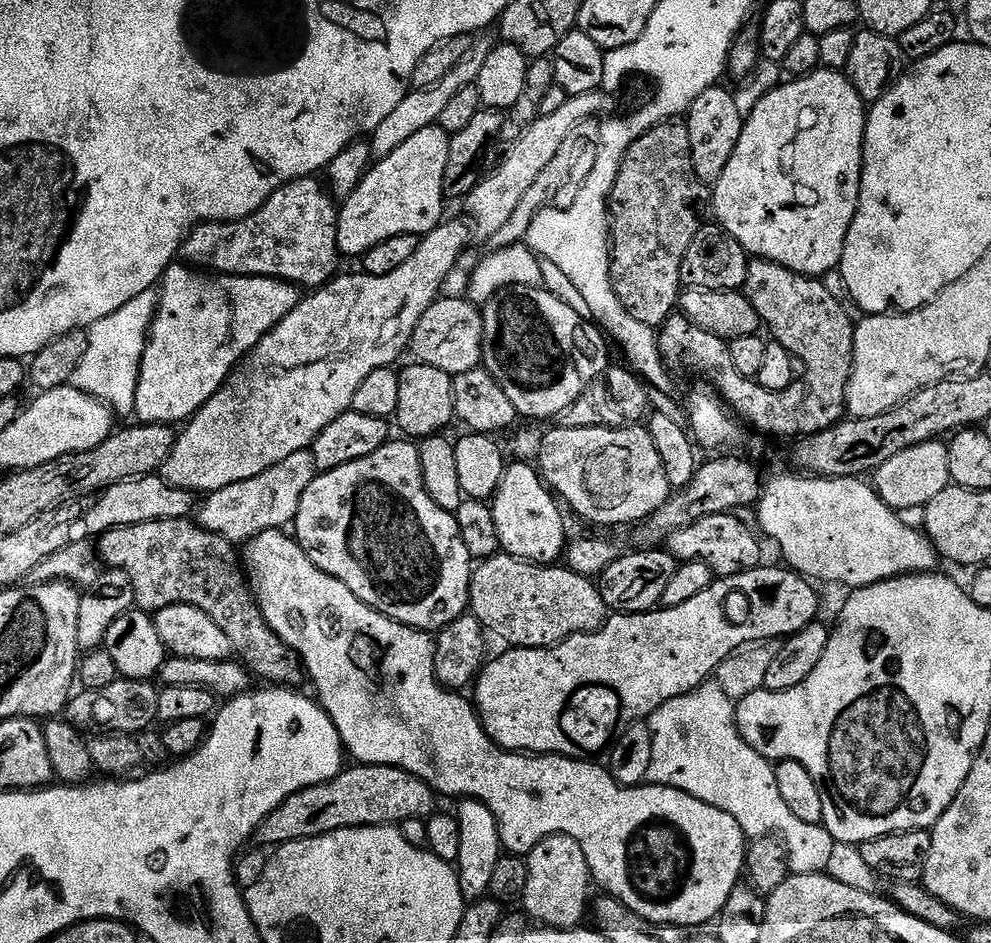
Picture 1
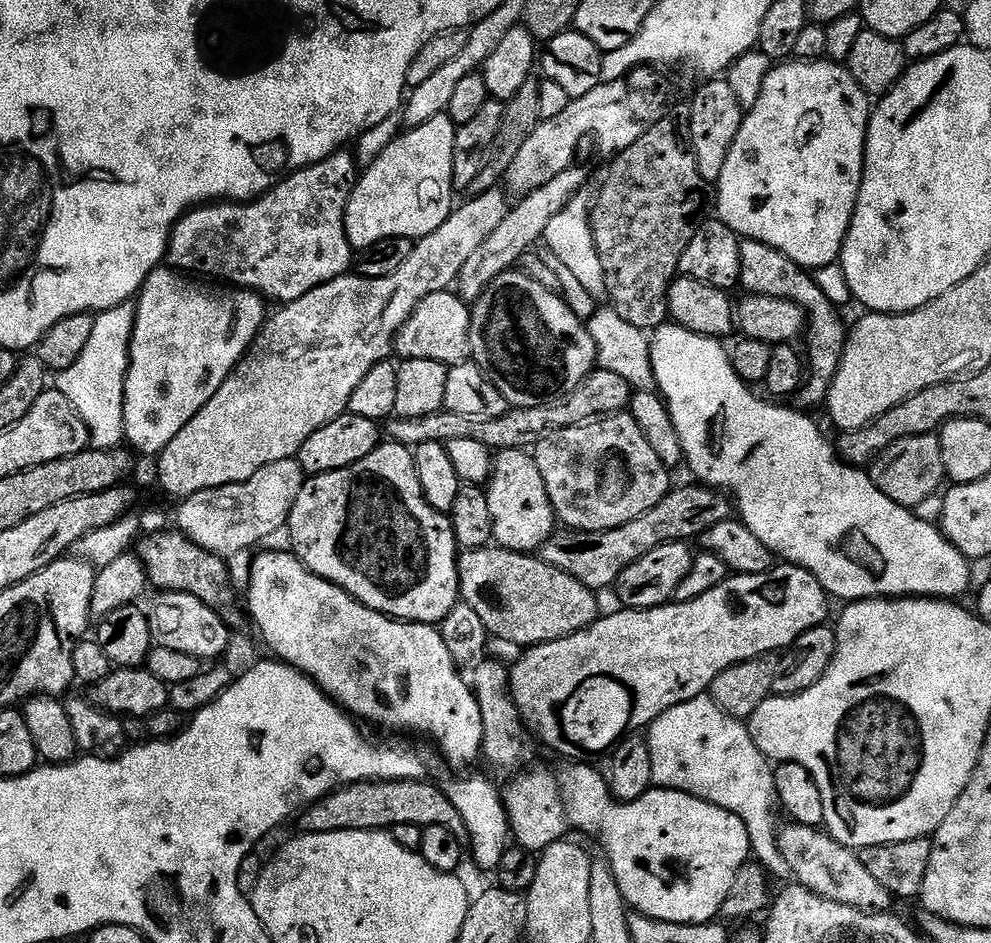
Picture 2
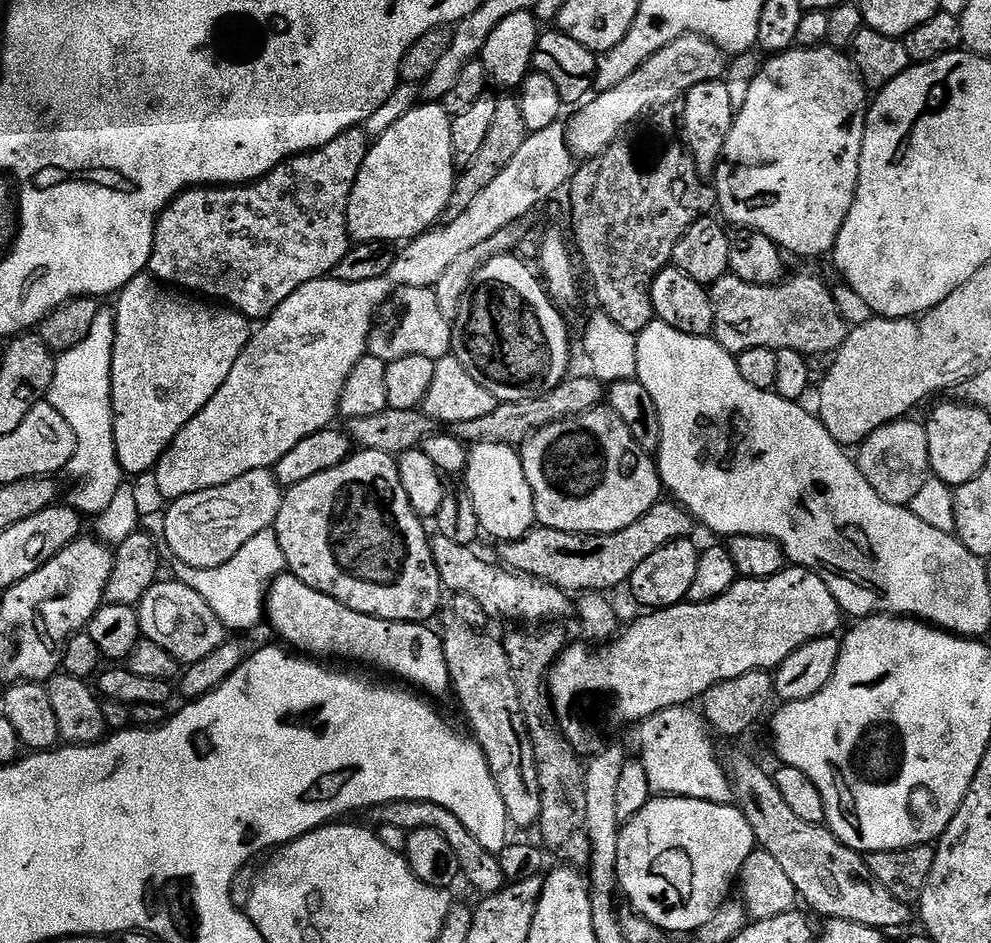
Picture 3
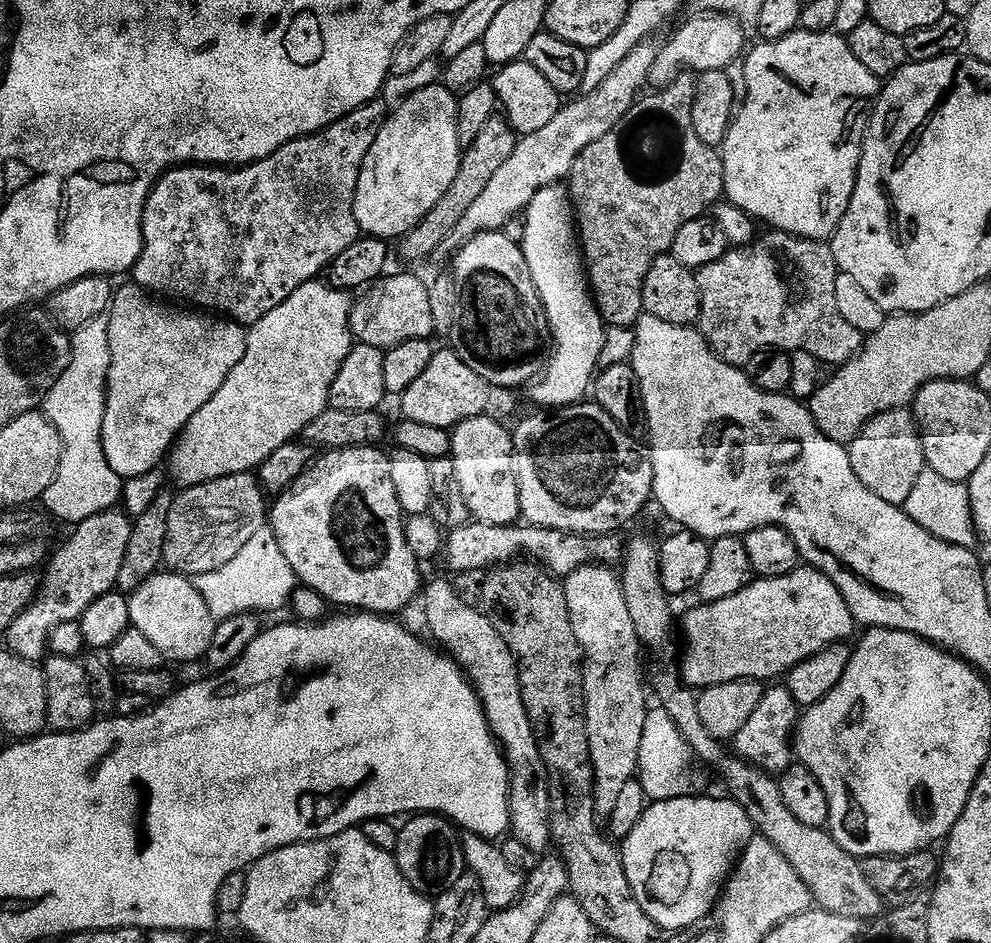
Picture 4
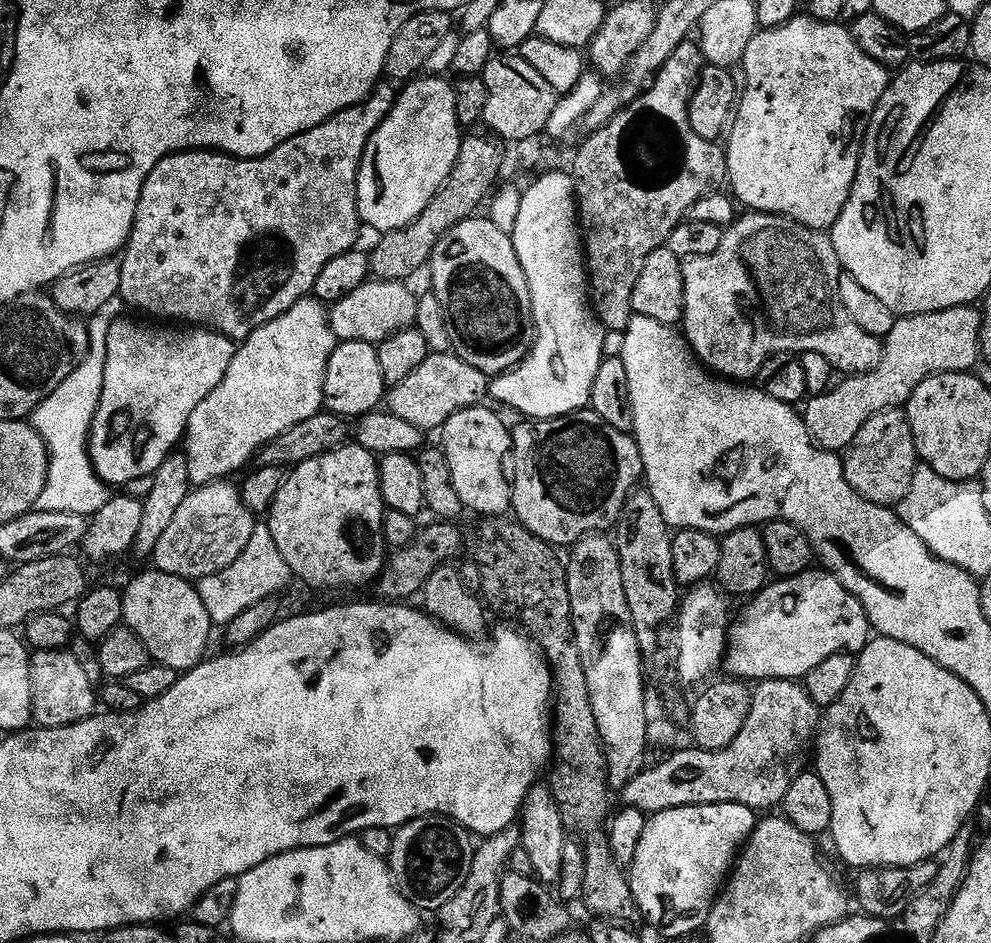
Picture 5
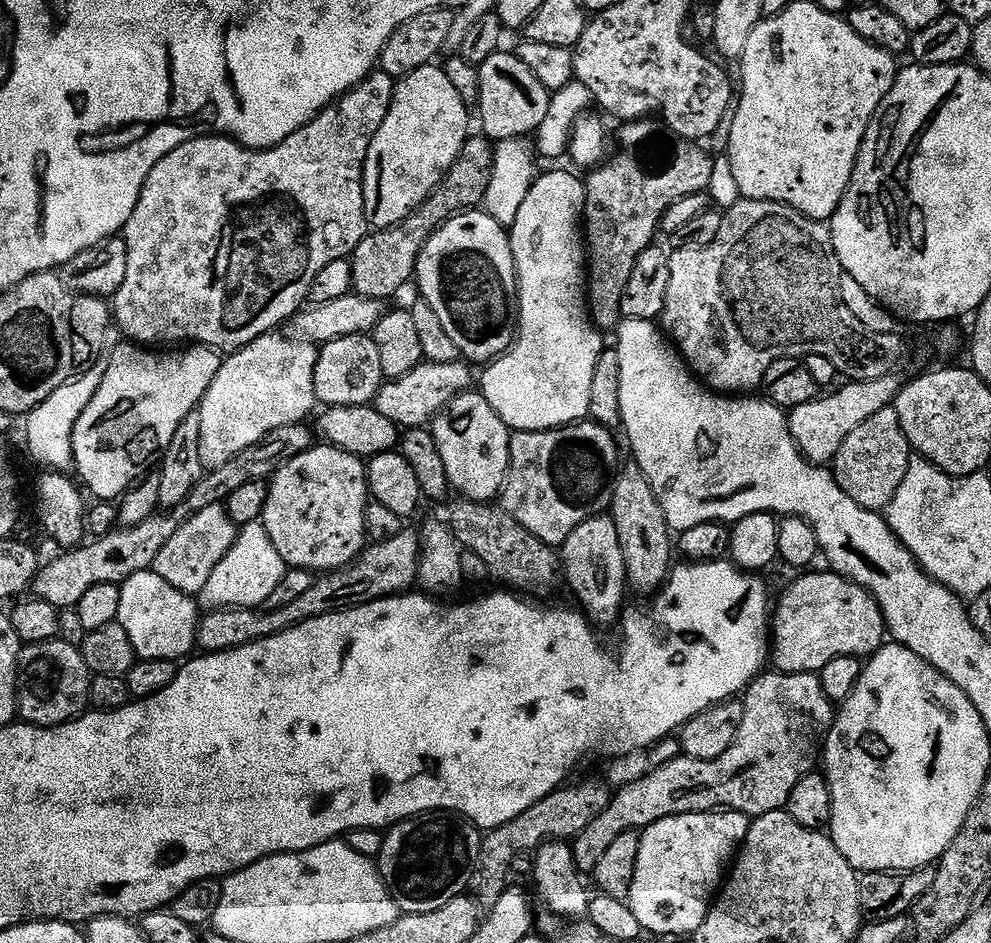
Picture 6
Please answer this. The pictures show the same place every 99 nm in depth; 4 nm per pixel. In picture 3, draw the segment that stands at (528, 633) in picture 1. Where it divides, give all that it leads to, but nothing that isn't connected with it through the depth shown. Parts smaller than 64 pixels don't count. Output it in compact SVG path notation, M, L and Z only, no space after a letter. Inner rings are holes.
M439 534L431 537L432 553L434 554L434 562L436 569L440 575L441 585L445 589L449 588L449 593L455 594L462 592L470 594L470 598L474 598L482 606L482 610L486 610L486 614L490 618L496 616L500 620L520 620L521 625L524 626L540 626L545 622L564 622L568 615L573 615L574 600L569 593L563 592L558 586L554 586L545 580L539 580L536 576L528 576L525 572L514 572L511 568L501 566L499 563L493 562L491 564L488 560L483 560L475 551L475 547L467 544L459 544L453 542L451 538L446 538Z

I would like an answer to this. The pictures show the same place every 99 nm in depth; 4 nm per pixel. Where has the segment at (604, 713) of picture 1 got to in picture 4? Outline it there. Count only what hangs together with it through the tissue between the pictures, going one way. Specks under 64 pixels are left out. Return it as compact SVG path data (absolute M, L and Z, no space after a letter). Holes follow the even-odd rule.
M801 566L790 574L778 578L756 578L738 594L722 598L722 602L701 603L684 616L684 644L682 640L682 679L689 688L703 690L726 682L758 680L772 682L775 676L783 677L798 662L814 658L831 644L851 641L852 631L858 628L856 620L846 606L846 598L816 568Z

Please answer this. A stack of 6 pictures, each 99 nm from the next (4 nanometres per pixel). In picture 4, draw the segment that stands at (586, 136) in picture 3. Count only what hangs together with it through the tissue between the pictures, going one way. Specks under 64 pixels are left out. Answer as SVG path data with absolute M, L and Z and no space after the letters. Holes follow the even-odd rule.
M705 13L696 16L678 29L676 34L657 51L650 77L653 89L659 90L672 84L677 77L688 71L696 74L725 71L730 68L729 65L740 52L742 51L742 54L745 51L745 29L739 21L723 13Z

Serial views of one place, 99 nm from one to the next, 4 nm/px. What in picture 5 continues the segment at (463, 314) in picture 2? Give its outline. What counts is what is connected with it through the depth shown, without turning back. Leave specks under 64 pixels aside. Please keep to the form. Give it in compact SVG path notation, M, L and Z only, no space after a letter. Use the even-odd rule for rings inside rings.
M372 278L368 283L358 286L358 290L354 290L354 294L346 294L346 298L331 305L328 322L334 330L337 341L361 340L367 344L378 346L386 338L413 327L420 301L417 293L412 293L408 287L407 283L399 280Z

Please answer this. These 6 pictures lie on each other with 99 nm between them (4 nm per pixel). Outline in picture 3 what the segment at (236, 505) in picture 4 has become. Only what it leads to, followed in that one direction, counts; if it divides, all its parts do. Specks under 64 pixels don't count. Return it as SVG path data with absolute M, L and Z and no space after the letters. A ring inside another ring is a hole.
M269 469L250 470L250 474L242 474L242 478L234 478L234 482L226 482L226 486L214 486L210 490L202 490L198 494L186 494L182 498L171 501L167 505L168 513L164 516L164 540L168 548L181 561L181 565L189 568L213 568L222 566L222 562L230 562L254 534L262 534L262 530L272 528L278 518L280 504L284 501L284 492L275 475Z

